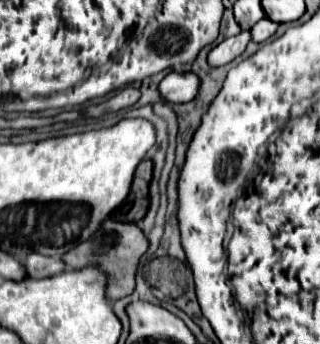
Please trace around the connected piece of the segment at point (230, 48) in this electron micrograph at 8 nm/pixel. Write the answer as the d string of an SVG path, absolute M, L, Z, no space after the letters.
M241 31L239 35L221 41L215 49L209 51L209 65L211 67L221 67L221 65L231 63L235 57L239 57L245 51L249 41L251 41L249 31Z

